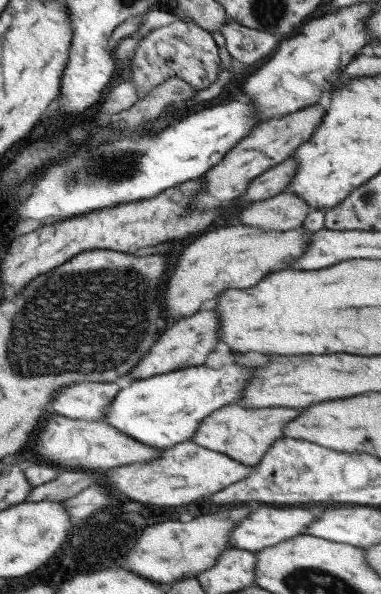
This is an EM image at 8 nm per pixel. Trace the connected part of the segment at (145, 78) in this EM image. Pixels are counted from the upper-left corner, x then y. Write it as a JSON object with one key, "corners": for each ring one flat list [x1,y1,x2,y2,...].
{"corners":[[178,19,143,36,131,59,133,64,130,64,132,69,130,83,138,86,136,90,138,98,171,76,182,78,198,92,208,88,224,69,218,48,210,31,204,30,195,23]]}

